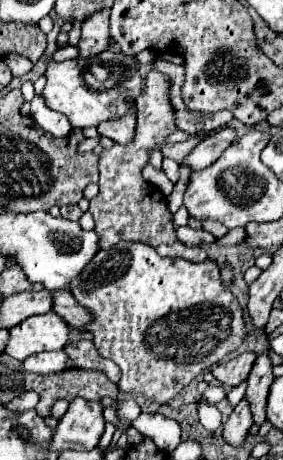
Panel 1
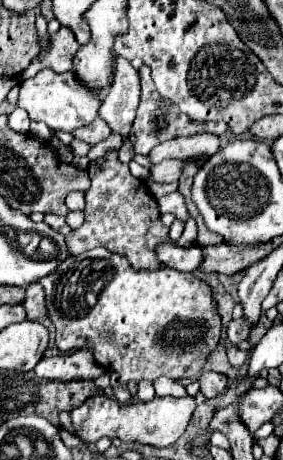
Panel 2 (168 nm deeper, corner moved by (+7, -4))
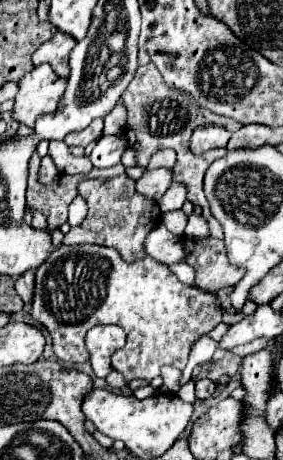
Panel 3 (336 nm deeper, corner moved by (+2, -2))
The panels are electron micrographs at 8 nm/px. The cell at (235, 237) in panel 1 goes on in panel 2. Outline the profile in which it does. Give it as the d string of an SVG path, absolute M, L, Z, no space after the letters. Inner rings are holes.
M165 242L161 248L157 248L159 260L171 268L183 270L183 272L193 272L201 266L201 262L205 260L203 248L199 244L191 246L191 248L179 248L173 242Z

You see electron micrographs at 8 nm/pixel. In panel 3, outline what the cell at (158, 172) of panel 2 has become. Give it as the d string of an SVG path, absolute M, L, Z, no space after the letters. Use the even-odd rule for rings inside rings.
M156 168L156 170L146 170L142 178L136 180L136 190L146 196L148 200L158 202L162 194L168 190L172 182L172 170L166 168Z

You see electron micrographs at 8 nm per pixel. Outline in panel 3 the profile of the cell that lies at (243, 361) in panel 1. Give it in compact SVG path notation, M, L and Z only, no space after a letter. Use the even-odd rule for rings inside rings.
M204 376L196 380L196 398L206 400L206 398L210 398L214 394L214 390L216 390L216 384L212 380L208 380Z

